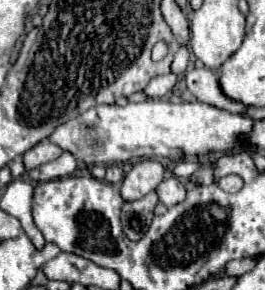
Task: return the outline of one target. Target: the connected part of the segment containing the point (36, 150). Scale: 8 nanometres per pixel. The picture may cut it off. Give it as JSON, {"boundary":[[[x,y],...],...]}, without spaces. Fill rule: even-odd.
{"boundary":[[[40,141],[38,145],[34,145],[32,149],[28,149],[24,153],[24,165],[26,169],[36,169],[38,165],[42,163],[48,163],[48,161],[54,161],[62,155],[62,149],[50,141]]]}

